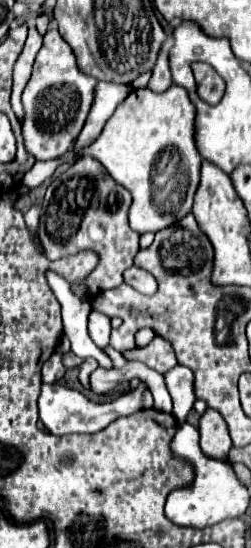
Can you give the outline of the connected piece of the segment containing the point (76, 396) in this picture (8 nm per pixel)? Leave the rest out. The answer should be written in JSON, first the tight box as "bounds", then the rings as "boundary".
{"bounds":[39,383,145,435],"boundary":[[[59,383],[55,385],[43,385],[41,395],[39,395],[39,419],[45,425],[45,429],[53,435],[73,435],[73,433],[97,433],[105,429],[109,423],[113,423],[119,417],[133,415],[143,409],[143,393],[145,393],[145,383],[141,383],[137,389],[123,393],[115,401],[107,403],[93,403],[89,401],[83,393],[75,389],[67,389]]]}

